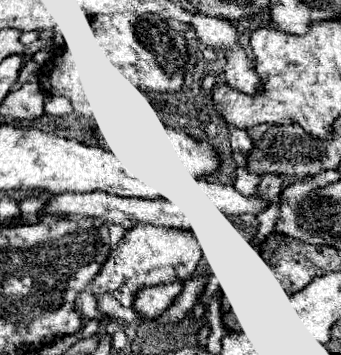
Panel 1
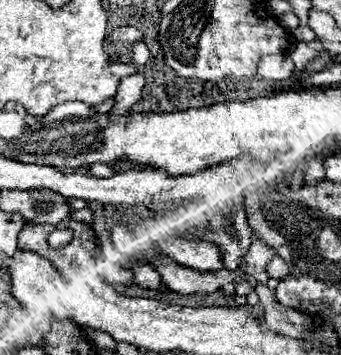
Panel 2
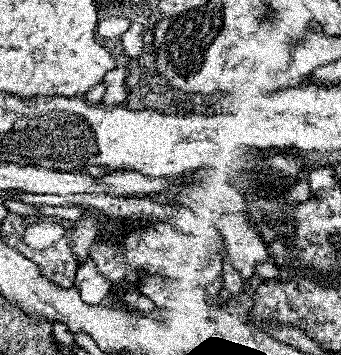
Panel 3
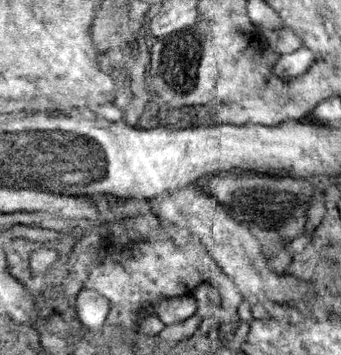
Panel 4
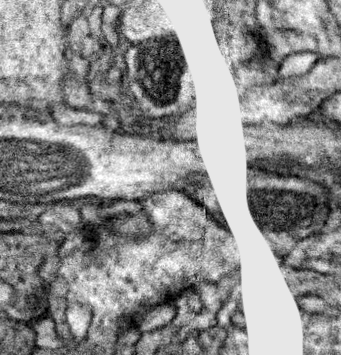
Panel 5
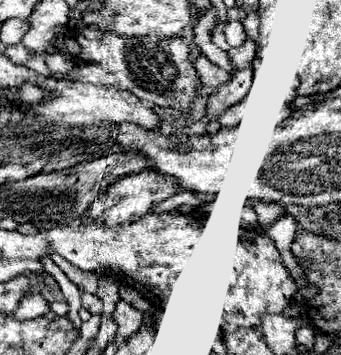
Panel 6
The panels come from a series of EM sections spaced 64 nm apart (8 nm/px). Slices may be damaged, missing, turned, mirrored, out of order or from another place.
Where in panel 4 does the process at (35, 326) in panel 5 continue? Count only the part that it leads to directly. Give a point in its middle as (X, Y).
(52, 343)

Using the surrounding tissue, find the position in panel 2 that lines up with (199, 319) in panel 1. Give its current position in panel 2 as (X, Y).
(136, 272)

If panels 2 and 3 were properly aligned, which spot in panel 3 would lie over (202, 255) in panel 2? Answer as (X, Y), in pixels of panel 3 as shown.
(174, 263)

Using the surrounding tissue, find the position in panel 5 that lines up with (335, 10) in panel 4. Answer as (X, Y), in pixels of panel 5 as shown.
(336, 13)

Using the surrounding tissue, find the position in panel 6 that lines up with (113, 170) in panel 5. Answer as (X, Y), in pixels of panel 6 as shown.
(207, 166)

